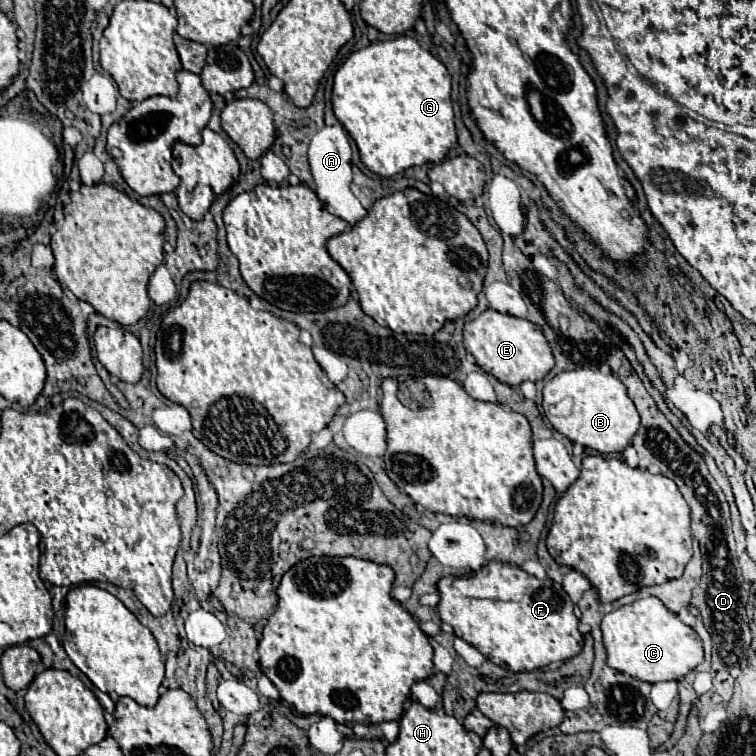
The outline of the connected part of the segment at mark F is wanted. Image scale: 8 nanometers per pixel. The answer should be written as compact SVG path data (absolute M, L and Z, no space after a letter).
M492 560L470 576L442 578L438 592L442 622L500 668L532 672L552 662L566 662L582 650L584 638L578 632L574 604L560 584L550 578L538 580L520 566Z

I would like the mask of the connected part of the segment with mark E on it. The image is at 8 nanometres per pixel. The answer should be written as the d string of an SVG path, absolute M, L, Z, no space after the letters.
M484 310L480 316L464 324L464 346L484 372L508 386L518 386L524 380L542 380L554 366L550 344L540 326L496 310Z

